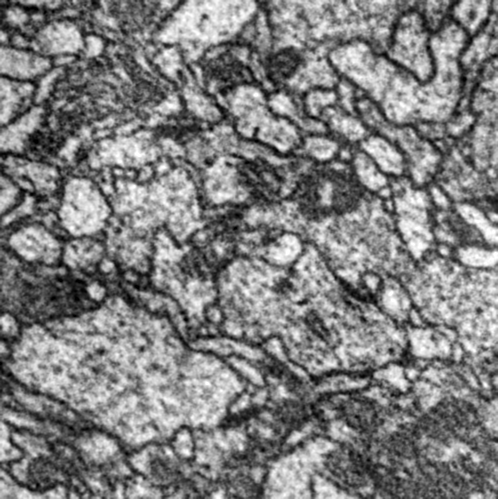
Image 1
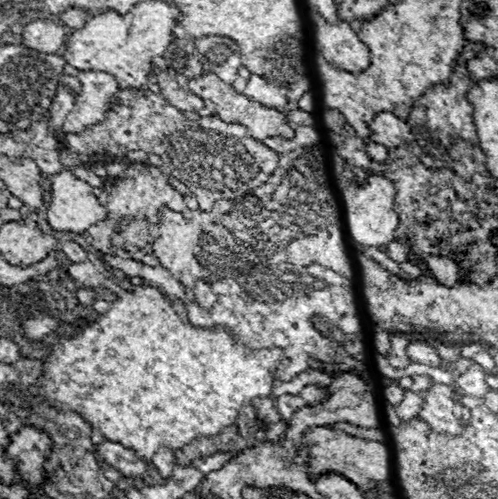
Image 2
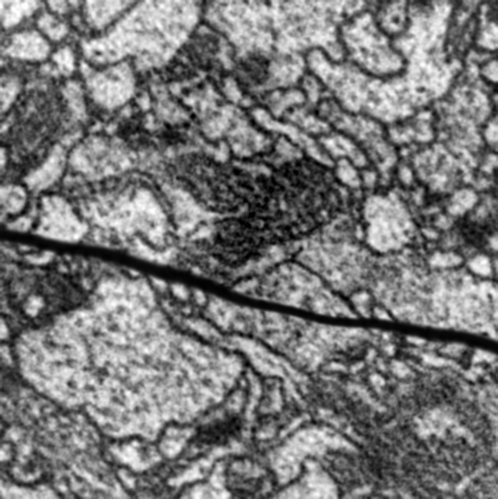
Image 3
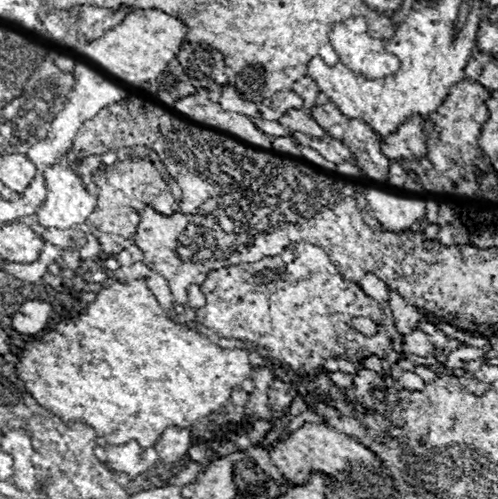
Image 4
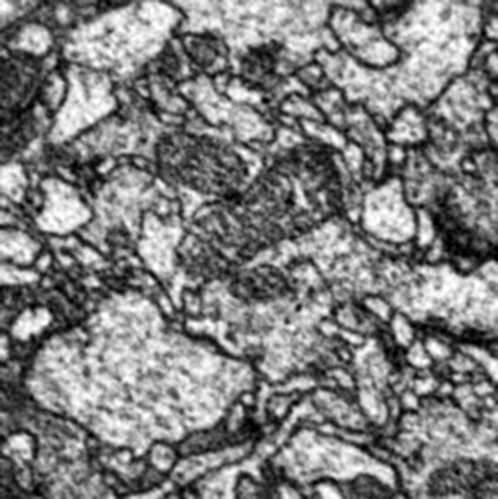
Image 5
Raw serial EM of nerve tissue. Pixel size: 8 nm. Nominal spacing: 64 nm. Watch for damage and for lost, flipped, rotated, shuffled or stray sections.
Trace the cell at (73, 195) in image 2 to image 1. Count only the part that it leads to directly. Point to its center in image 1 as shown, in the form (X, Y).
(83, 213)

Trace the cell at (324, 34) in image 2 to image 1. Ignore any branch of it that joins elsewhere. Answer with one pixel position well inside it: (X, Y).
(410, 51)

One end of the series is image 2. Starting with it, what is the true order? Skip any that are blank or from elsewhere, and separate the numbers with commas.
2, 5, 4, 3, 1

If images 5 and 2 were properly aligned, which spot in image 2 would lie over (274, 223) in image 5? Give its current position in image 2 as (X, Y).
(292, 221)

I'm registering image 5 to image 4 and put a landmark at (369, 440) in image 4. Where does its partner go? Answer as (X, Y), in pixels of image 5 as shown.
(366, 450)

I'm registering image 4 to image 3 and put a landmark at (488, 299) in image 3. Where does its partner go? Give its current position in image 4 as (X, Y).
(496, 273)

